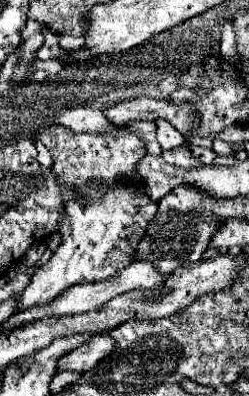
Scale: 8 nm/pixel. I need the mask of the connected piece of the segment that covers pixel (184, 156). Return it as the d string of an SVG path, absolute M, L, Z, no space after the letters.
M179 146L179 148L173 148L173 150L165 150L163 152L163 160L173 164L173 166L179 166L179 168L191 168L191 166L201 166L199 160L193 158L191 150L187 146Z

